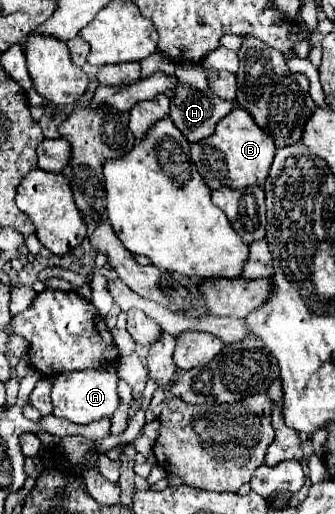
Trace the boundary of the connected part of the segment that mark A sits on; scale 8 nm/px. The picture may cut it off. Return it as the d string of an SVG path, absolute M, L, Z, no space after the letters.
M93 368L93 370L79 370L79 372L65 372L59 374L53 382L53 414L65 418L75 424L91 424L101 418L111 418L119 406L119 392L117 392L117 370L115 368Z

